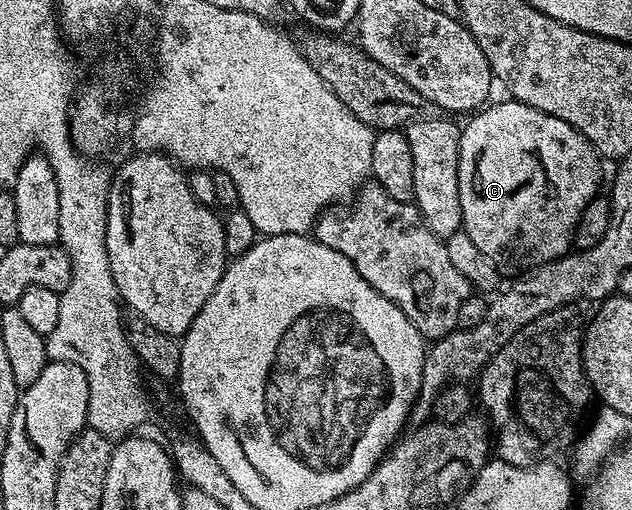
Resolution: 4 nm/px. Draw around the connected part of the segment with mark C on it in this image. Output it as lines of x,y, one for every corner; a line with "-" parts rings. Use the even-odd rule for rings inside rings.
502,98
499,104
487,103
481,110
475,111
469,117
465,125
461,125
458,133
458,193
460,194
460,210
462,211
462,228
499,265
505,264
530,264
529,266
541,266
558,257
567,255
571,251
574,238
574,228
578,225
580,214
588,202
599,195
598,188
598,163
600,157
594,151
594,147
588,143
568,122
560,122
560,118
552,118
552,114
544,114
532,106
522,104
519,100

